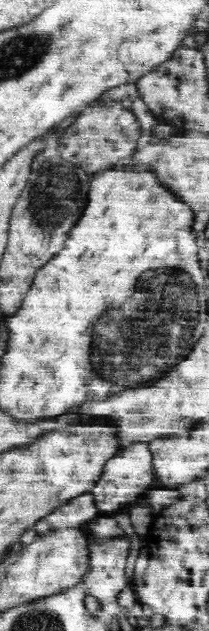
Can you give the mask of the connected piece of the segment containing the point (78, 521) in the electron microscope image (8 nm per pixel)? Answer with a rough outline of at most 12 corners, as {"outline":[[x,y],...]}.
{"outline":[[93,490],[67,500],[33,529],[79,529],[101,514]]}

